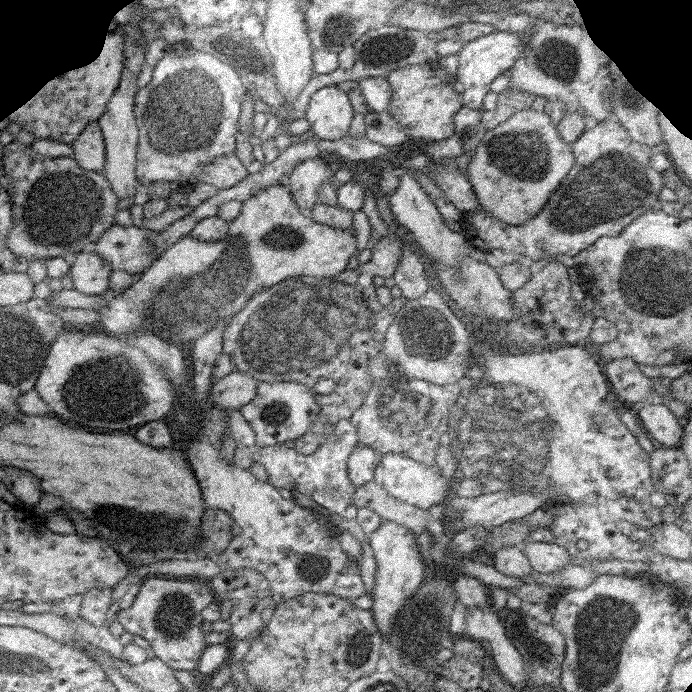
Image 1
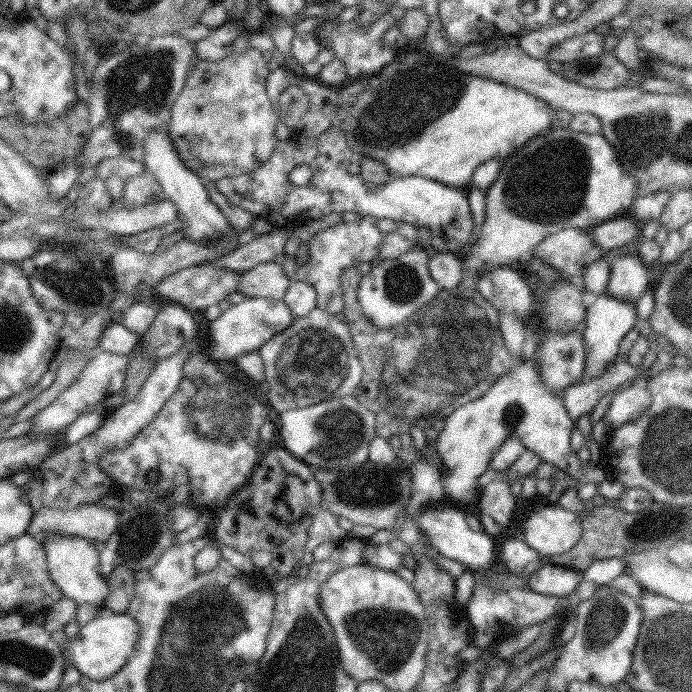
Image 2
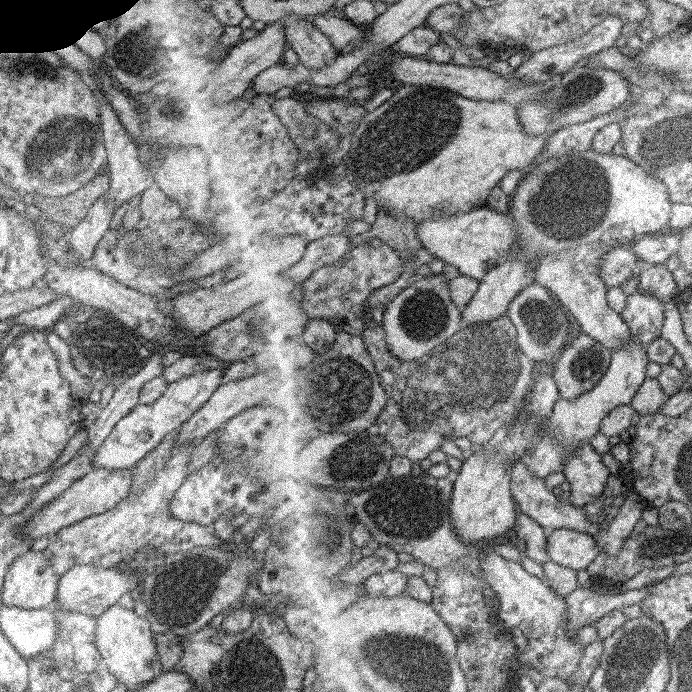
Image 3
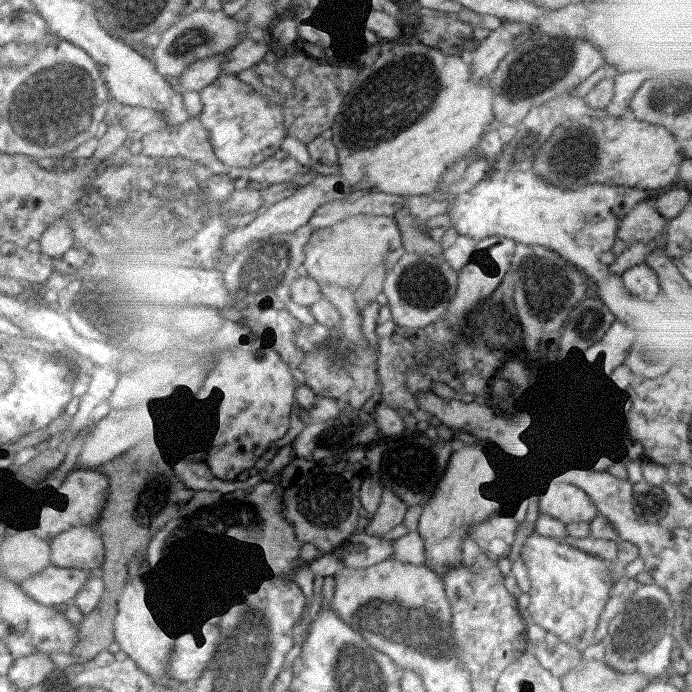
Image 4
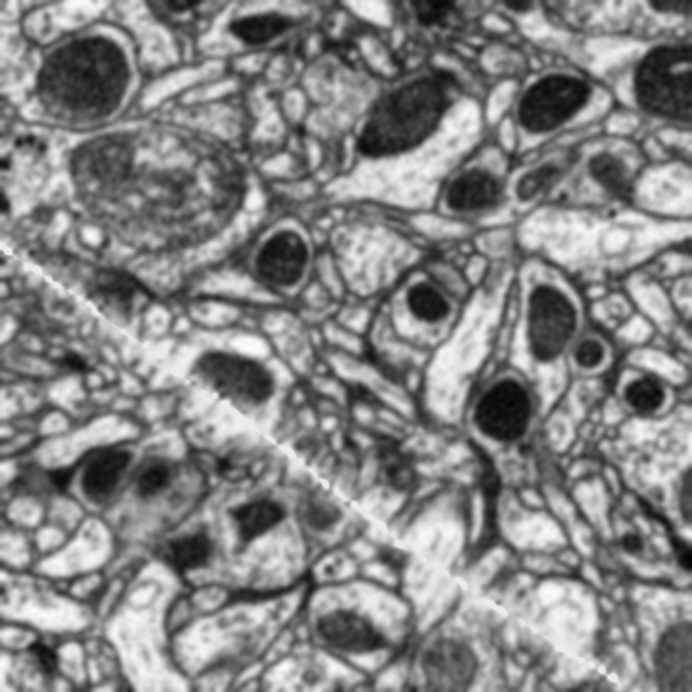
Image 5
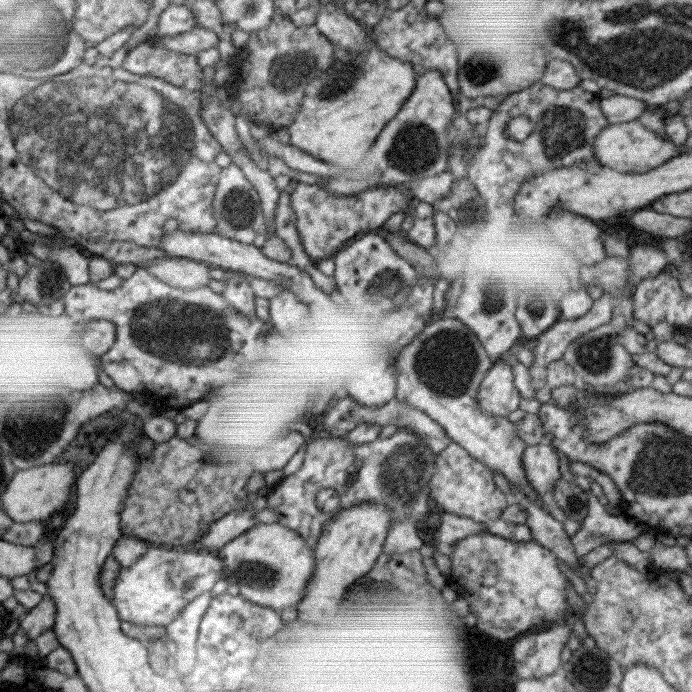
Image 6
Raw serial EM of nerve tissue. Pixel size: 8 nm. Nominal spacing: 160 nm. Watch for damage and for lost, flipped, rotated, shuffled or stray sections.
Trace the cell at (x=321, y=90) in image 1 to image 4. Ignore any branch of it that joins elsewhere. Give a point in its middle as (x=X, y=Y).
(x=569, y=504)

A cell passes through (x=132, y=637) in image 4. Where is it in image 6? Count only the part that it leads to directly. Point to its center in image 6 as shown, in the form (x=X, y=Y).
(x=116, y=668)

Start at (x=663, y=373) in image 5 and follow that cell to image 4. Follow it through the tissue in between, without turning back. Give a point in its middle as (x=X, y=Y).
(x=580, y=225)

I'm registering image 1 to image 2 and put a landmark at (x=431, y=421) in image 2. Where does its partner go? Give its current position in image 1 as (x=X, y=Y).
(x=350, y=285)

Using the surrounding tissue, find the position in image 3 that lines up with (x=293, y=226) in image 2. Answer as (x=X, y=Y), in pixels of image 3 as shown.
(x=310, y=257)

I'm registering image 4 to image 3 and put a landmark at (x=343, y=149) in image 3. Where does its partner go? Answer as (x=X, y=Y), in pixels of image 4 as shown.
(x=338, y=116)

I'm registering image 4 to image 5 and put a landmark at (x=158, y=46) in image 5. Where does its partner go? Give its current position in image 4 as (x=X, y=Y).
(x=127, y=63)

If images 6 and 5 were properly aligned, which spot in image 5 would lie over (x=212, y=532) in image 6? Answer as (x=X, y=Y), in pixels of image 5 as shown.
(x=284, y=585)

